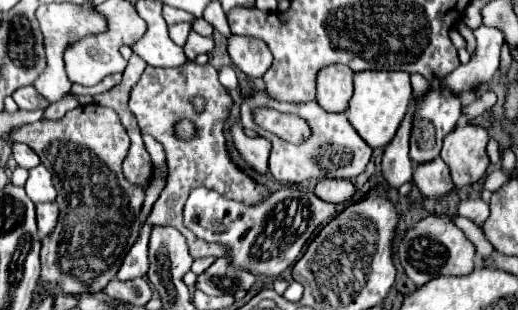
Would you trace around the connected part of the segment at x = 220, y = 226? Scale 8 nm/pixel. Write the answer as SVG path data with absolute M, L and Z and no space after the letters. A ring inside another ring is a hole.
M294 186L272 192L270 198L256 206L244 206L208 188L194 188L182 212L186 228L200 240L228 246L236 266L264 276L280 276L288 266L294 266L306 242L310 242L316 230L326 226L334 216L338 216L338 206L318 200L314 192L304 192Z

